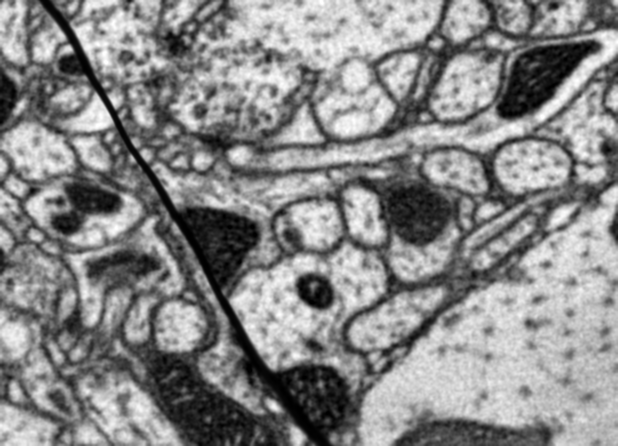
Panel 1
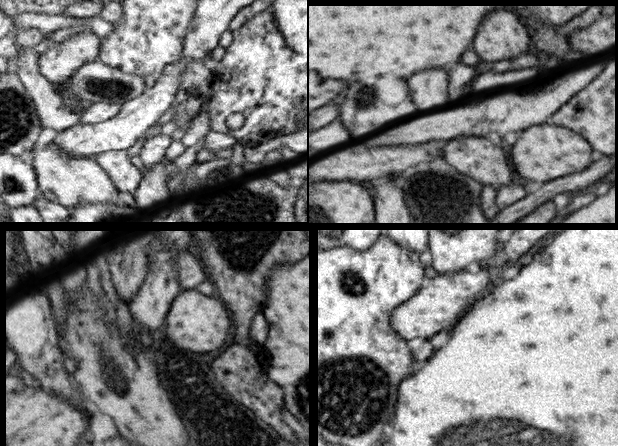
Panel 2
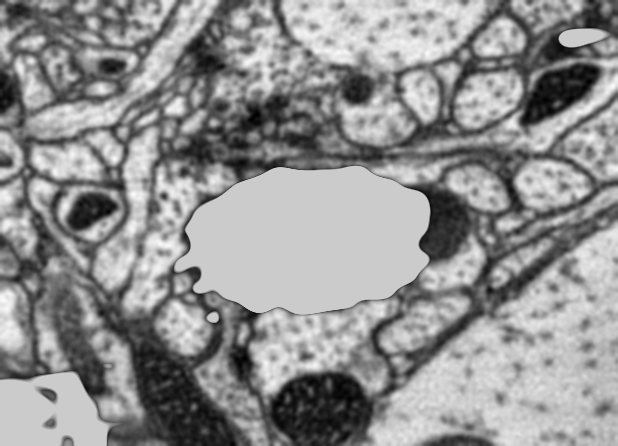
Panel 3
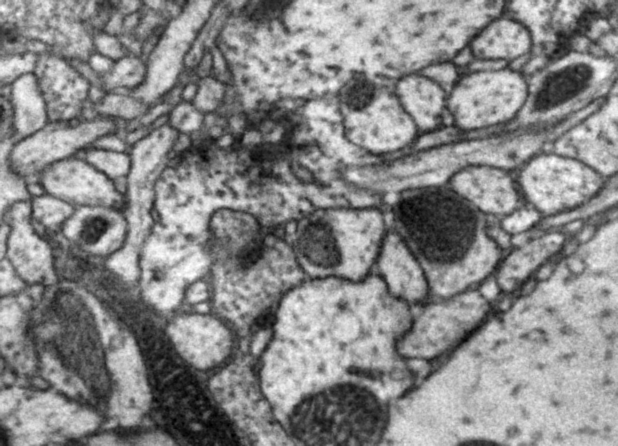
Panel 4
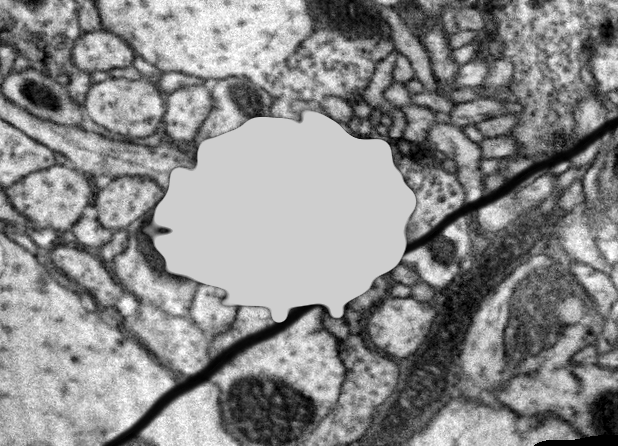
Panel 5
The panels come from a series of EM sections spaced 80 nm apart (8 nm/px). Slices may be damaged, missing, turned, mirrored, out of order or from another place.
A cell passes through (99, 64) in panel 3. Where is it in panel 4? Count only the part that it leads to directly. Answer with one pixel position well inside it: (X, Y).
(129, 72)

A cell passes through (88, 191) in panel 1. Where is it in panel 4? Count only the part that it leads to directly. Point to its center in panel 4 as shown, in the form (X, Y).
(98, 230)

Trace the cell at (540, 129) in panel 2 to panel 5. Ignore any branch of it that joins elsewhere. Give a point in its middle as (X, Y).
(55, 198)

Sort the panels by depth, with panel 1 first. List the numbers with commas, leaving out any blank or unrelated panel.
1, 2, 3, 4, 5

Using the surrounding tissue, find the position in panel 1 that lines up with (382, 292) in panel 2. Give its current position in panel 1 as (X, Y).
(348, 307)

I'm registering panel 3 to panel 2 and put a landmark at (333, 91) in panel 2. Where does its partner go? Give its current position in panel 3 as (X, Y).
(322, 77)

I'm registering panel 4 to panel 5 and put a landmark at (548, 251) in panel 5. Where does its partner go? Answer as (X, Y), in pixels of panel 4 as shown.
(59, 271)

